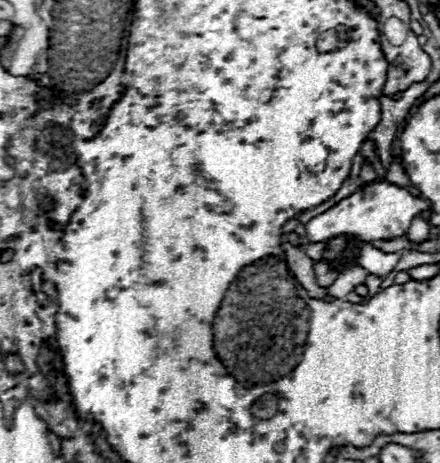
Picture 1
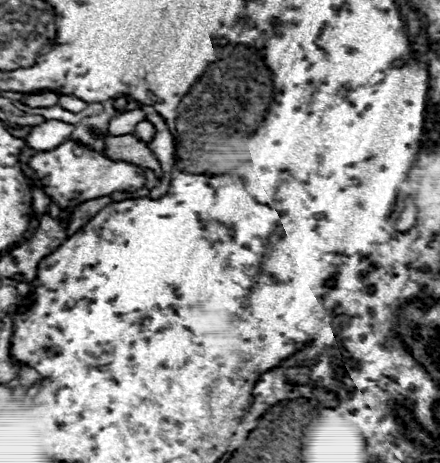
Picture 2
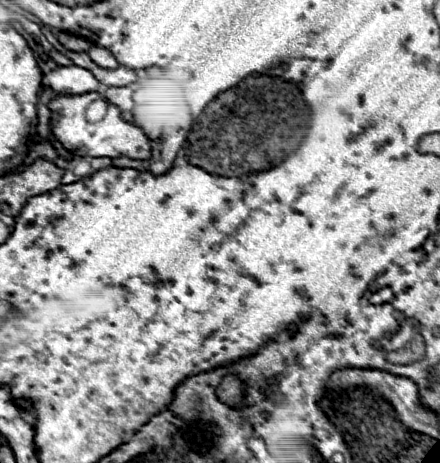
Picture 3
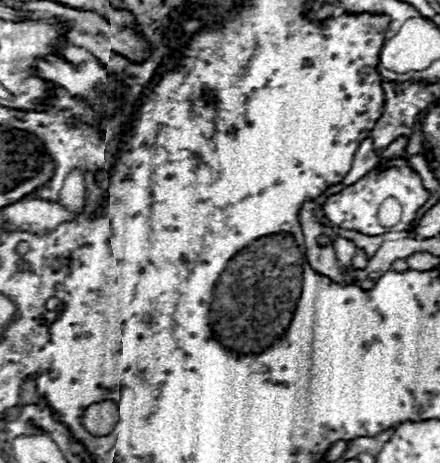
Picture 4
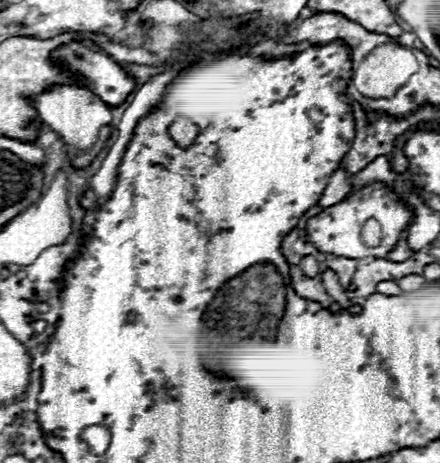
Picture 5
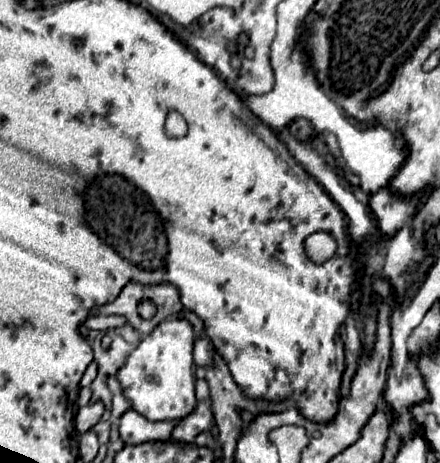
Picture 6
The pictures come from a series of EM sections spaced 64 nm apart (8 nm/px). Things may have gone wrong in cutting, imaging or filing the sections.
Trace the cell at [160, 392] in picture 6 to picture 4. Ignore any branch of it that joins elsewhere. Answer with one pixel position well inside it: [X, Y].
[356, 208]

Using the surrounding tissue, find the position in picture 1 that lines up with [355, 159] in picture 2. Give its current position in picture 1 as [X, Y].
[109, 320]

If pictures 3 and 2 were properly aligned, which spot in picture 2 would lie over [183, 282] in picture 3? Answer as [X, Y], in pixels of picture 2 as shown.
[218, 286]

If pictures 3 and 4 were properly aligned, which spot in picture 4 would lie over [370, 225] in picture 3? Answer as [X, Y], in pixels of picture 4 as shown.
[103, 312]

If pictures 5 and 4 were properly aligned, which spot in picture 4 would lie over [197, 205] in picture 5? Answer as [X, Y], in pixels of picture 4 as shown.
[217, 174]

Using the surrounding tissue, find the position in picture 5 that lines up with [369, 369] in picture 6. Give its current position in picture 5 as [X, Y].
[273, 40]

